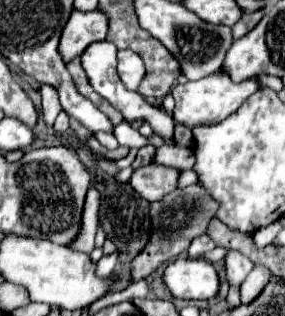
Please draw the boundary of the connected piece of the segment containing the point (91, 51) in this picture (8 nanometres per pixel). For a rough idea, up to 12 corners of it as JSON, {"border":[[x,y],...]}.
{"border":[[92,42],[82,54],[92,88],[126,122],[146,120],[170,140],[174,120],[116,72],[112,42]]}

